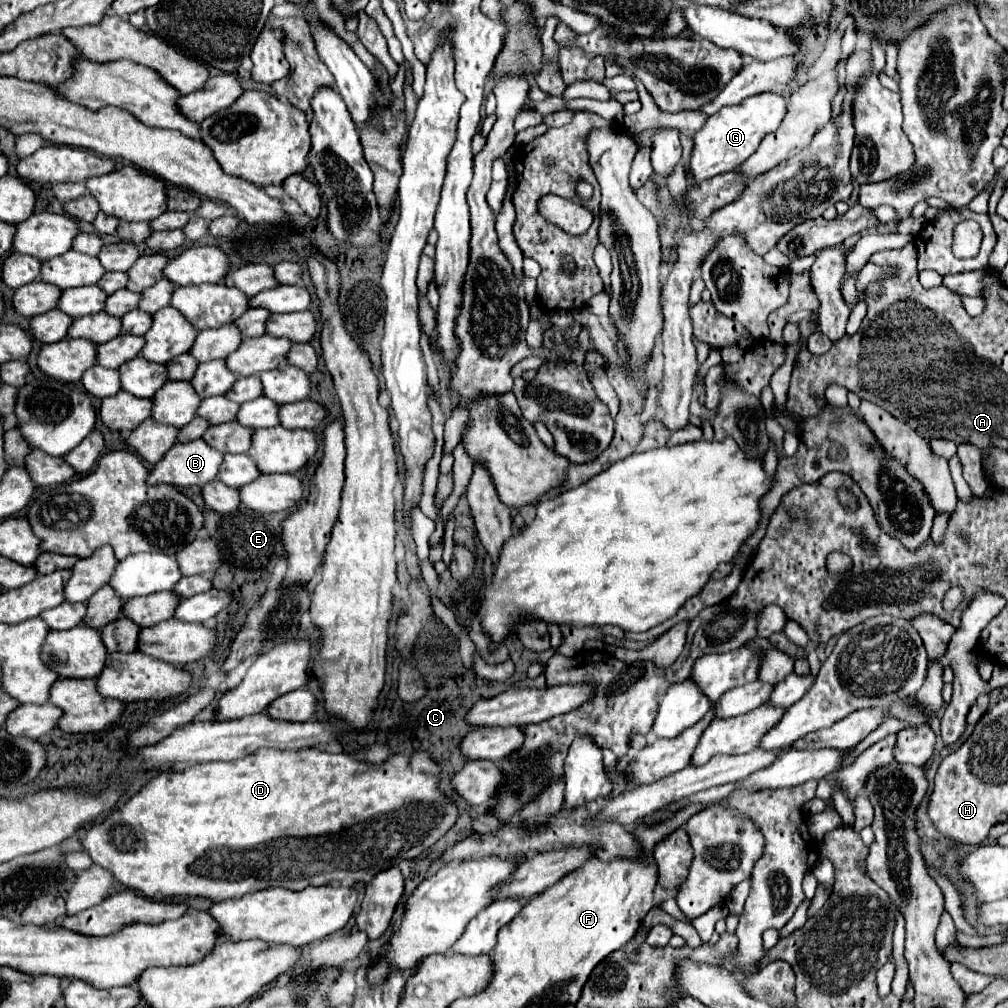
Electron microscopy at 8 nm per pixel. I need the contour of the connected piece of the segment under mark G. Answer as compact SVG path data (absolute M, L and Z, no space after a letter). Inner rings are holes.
M760 93L754 97L746 97L738 105L728 105L718 113L710 115L700 131L694 133L694 149L692 159L688 161L690 177L700 183L712 179L720 173L728 173L738 169L760 145L760 141L778 129L780 121L786 115L786 99L778 93Z

